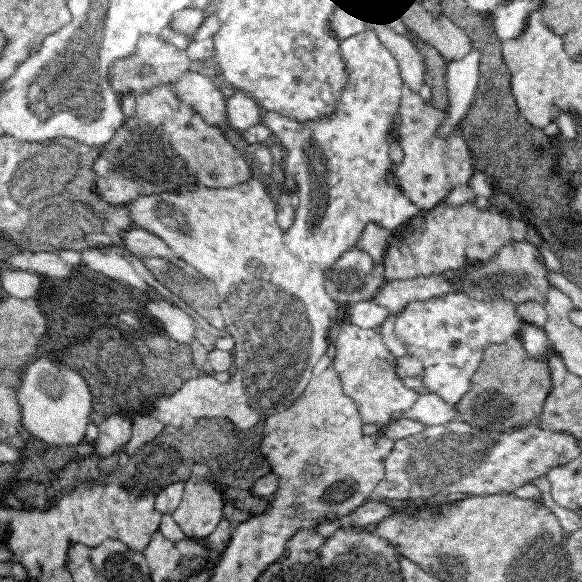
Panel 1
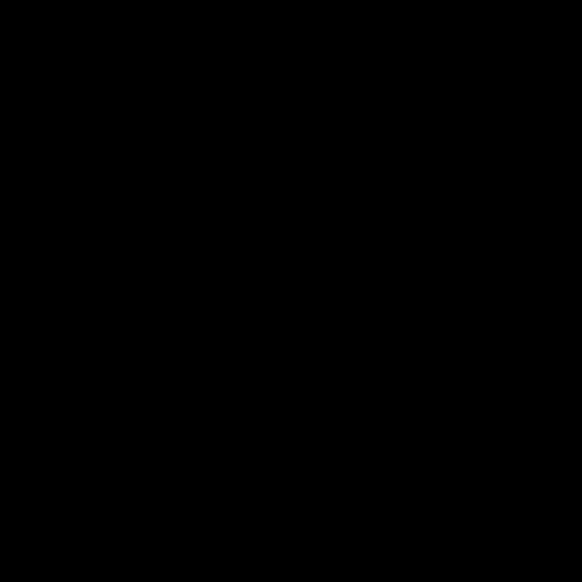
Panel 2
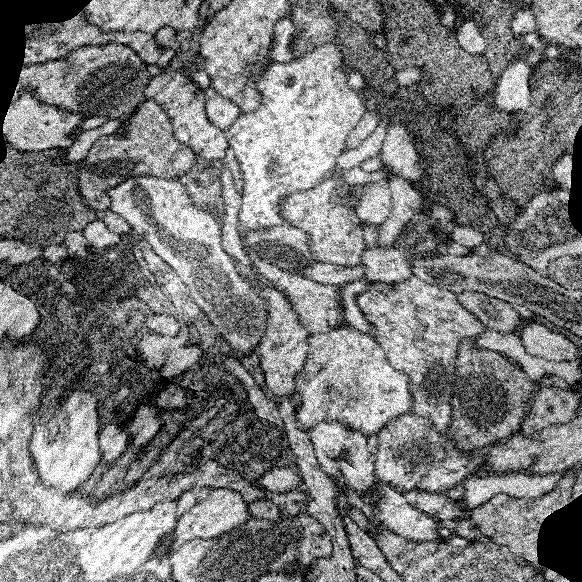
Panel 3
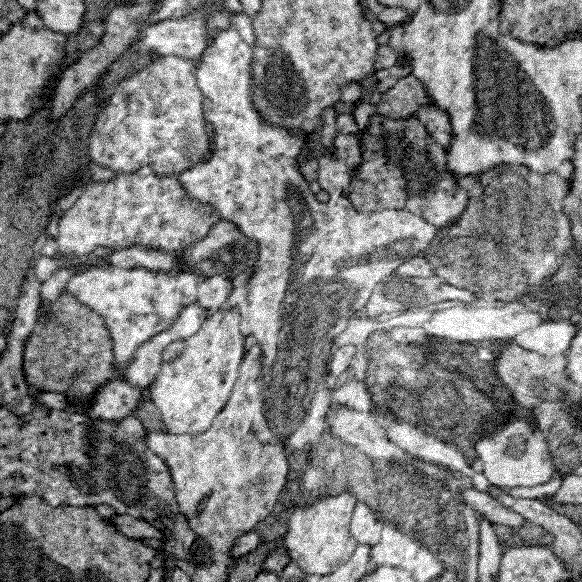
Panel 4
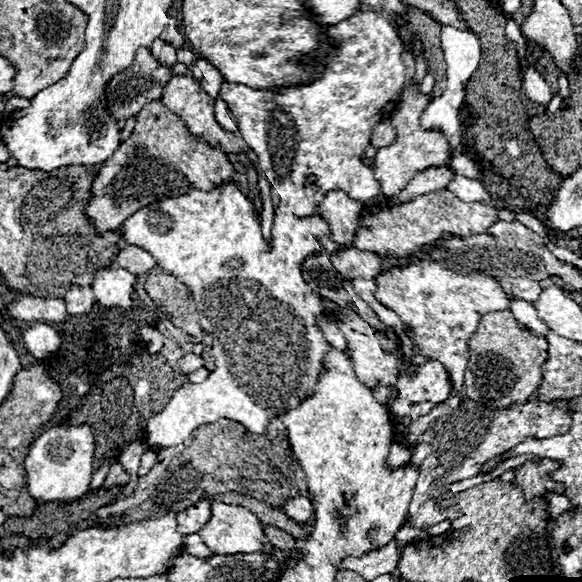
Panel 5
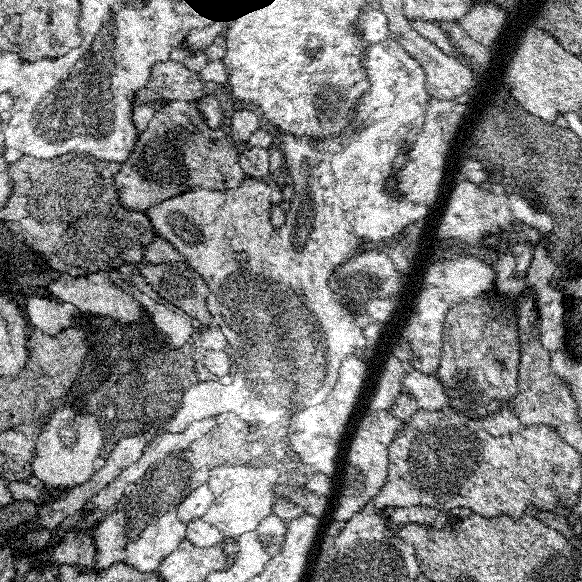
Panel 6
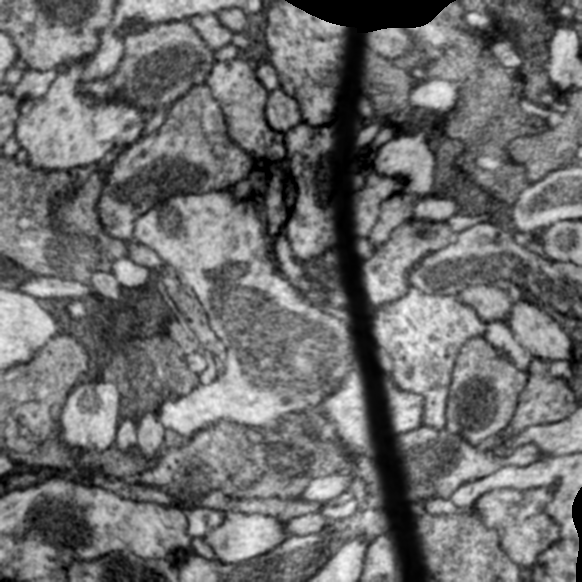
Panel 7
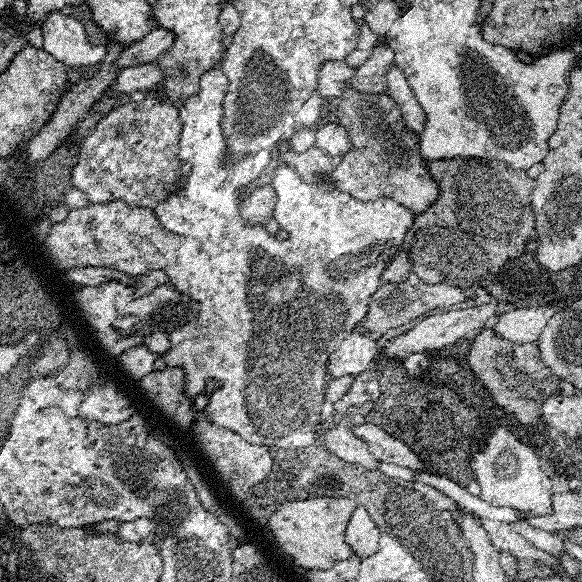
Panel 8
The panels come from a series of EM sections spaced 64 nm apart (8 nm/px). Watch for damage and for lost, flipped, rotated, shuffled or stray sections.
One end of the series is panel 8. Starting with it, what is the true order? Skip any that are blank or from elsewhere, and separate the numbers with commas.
8, 4, 6, 1, 5, 7, 3

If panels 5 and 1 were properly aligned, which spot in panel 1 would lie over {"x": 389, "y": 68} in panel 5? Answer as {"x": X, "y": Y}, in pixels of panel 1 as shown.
{"x": 383, "y": 87}

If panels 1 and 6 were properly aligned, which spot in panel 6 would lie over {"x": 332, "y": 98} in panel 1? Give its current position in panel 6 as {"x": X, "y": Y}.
{"x": 338, "y": 107}

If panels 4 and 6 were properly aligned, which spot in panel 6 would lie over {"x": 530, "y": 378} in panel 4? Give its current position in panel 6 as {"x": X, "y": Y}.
{"x": 65, "y": 358}

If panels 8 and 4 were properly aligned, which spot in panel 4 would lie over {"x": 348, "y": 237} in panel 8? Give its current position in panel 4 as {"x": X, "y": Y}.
{"x": 356, "y": 238}

